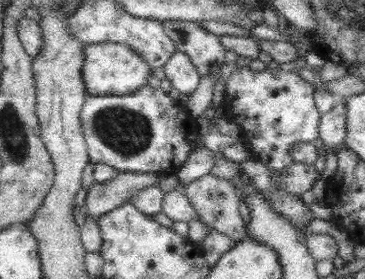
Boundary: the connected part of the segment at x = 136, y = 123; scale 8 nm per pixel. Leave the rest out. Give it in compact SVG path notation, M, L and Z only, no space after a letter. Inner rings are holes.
M148 85L125 95L89 95L81 112L81 121L91 162L105 163L119 172L177 174L188 160L189 154L199 147L196 140L201 137L197 118L189 113L184 103L171 99L160 87Z

